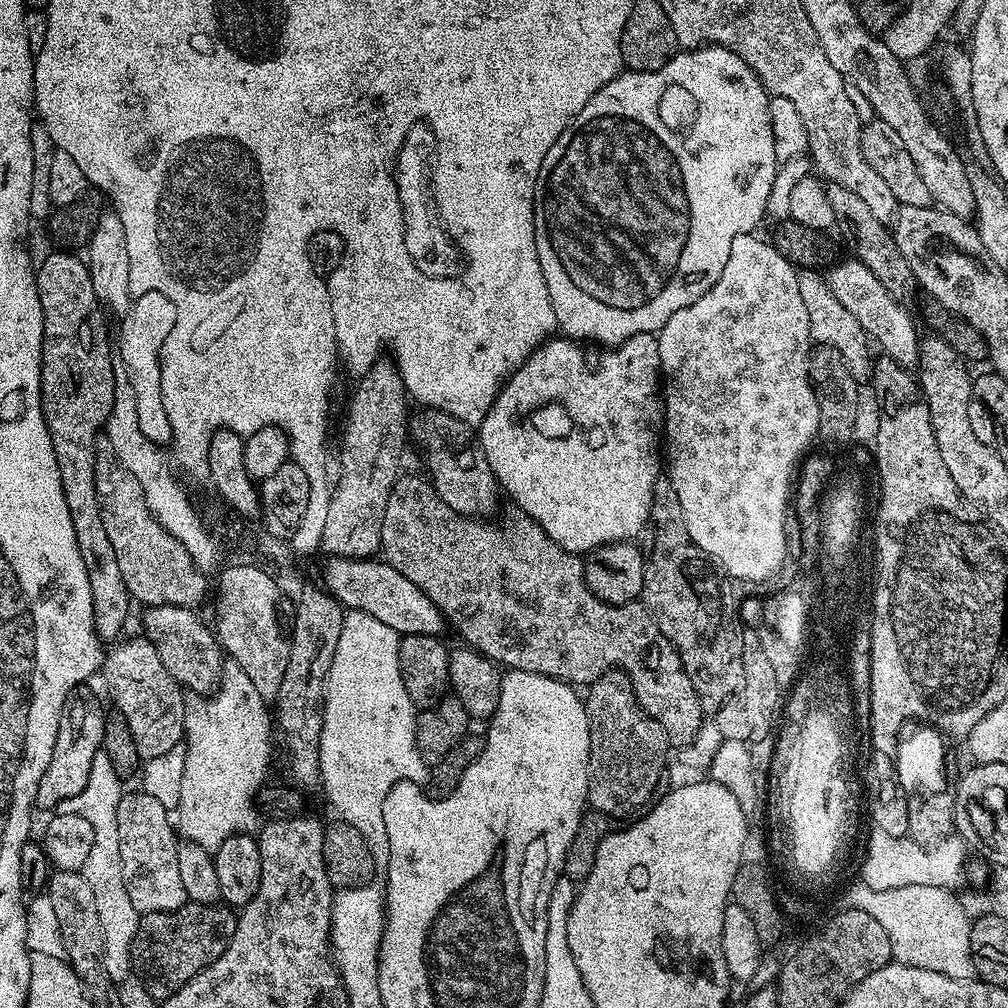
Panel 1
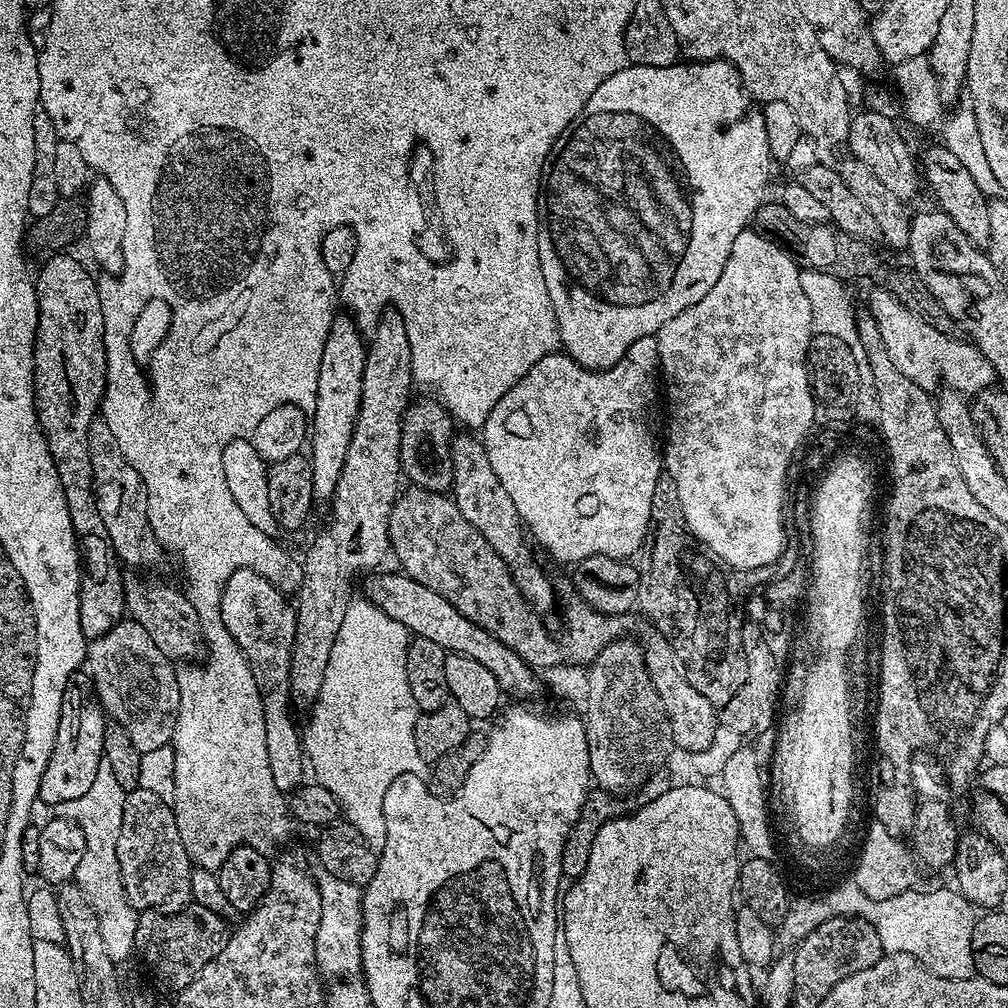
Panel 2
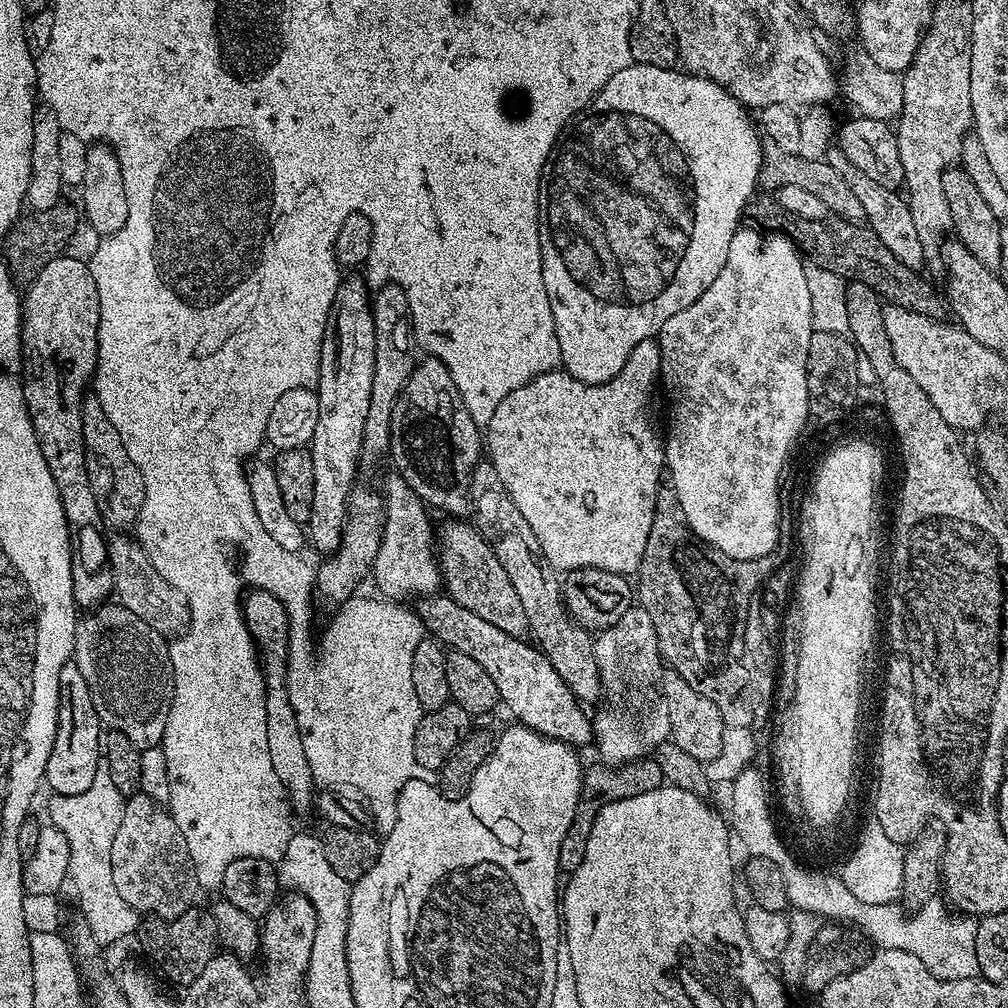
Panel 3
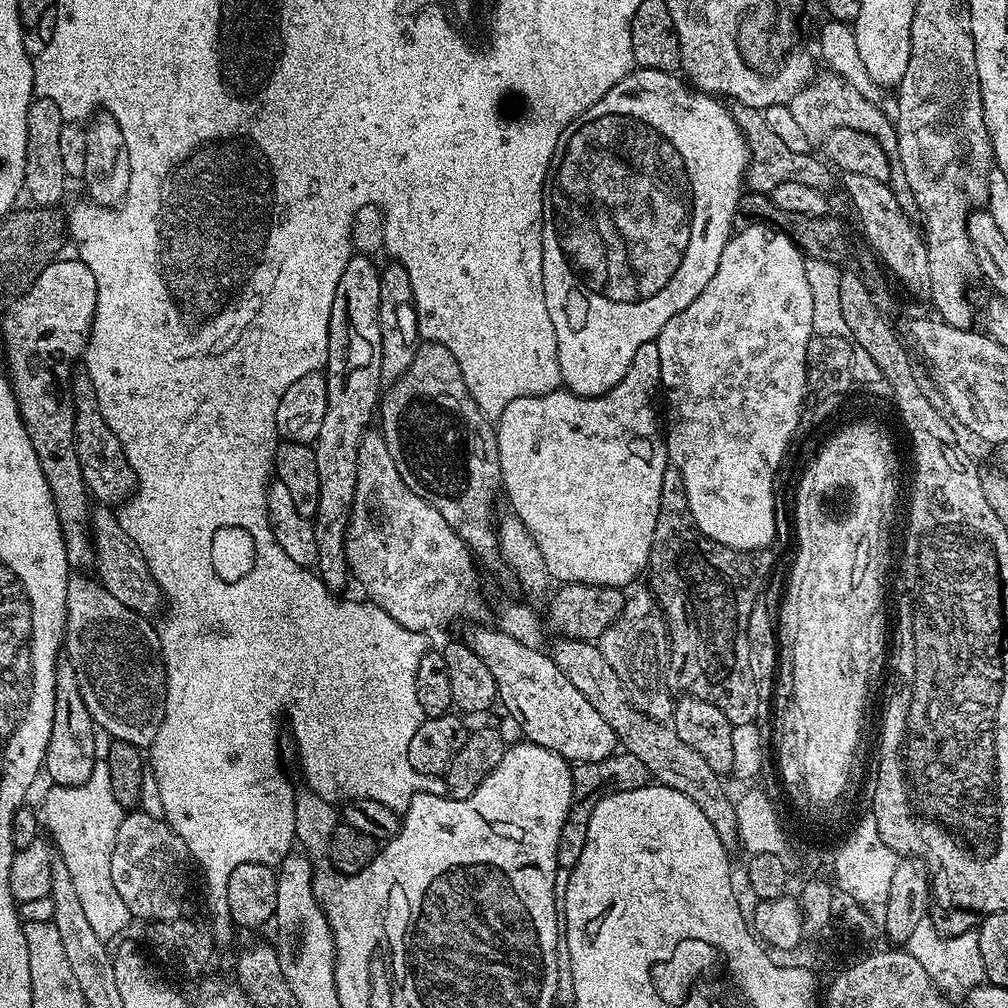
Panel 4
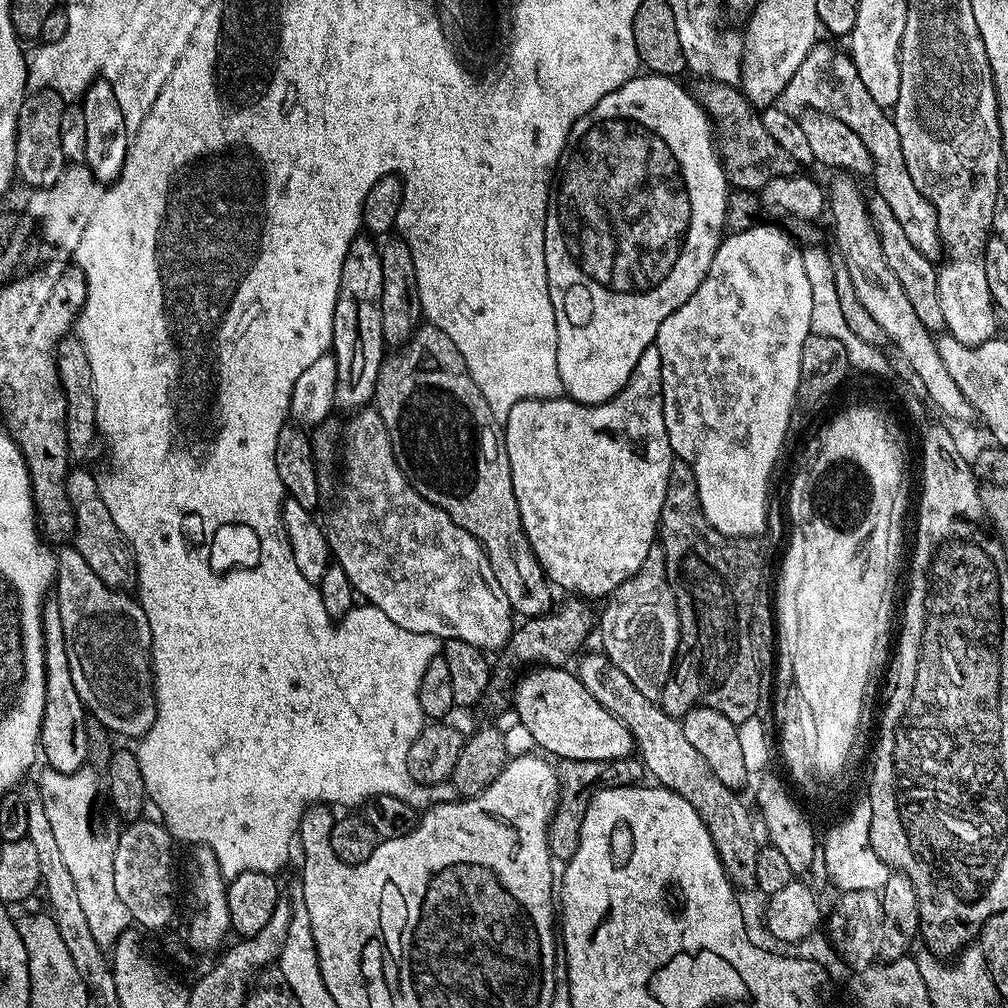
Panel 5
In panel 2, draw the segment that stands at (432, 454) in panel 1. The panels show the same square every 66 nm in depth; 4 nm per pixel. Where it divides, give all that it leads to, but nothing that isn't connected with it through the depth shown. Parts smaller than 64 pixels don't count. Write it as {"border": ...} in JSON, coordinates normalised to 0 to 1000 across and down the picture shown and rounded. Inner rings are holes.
{"border":[[[453,432],[448,438],[448,482],[447,495],[451,496],[458,514],[486,538],[488,545],[507,563],[508,572],[514,581],[514,585],[520,591],[520,595],[531,607],[543,609],[552,599],[552,587],[548,584],[548,575],[532,561],[528,548],[524,545],[525,533],[522,531],[520,519],[516,516],[514,506],[510,506],[510,498],[498,478],[494,478],[494,470],[486,462],[486,454],[482,454],[482,446],[471,432]]]}

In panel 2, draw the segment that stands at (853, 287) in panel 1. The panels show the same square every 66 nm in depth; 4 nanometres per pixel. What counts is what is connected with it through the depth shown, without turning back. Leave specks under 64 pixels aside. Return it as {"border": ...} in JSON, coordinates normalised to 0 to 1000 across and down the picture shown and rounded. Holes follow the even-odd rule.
{"border":[[[872,284],[866,287],[861,294],[860,309],[871,321],[884,358],[895,367],[899,375],[925,391],[930,388],[929,373],[933,373],[938,386],[951,389],[960,395],[967,394],[969,389],[975,389],[977,385],[989,380],[986,363],[982,363],[980,356],[970,348],[967,341],[954,335],[948,337],[947,332],[939,333],[927,327],[927,323],[915,319],[907,308],[899,308],[888,292]]]}

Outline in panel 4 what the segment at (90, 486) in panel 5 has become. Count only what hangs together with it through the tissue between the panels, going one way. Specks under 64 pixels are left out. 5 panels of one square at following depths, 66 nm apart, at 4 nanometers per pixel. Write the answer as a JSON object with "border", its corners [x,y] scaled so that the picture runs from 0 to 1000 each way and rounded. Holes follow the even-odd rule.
{"border":[[[99,502],[96,505],[96,508],[94,505],[89,512],[89,536],[93,541],[93,548],[95,544],[96,568],[94,567],[94,570],[100,581],[109,585],[109,589],[113,589],[113,593],[117,593],[117,597],[129,601],[129,605],[133,605],[137,609],[150,612],[151,606],[158,599],[160,602],[161,588],[147,567],[145,554],[141,554],[137,542],[133,542],[129,530],[125,530],[125,526],[121,526],[118,511],[107,502]]]}

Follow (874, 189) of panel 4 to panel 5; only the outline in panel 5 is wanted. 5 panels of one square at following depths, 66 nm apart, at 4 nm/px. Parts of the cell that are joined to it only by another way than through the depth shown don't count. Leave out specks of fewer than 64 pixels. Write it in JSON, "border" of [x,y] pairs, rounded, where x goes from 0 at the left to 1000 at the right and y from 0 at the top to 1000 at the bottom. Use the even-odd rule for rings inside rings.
{"border":[[[865,192],[860,195],[860,199],[861,211],[865,217],[865,223],[869,226],[871,240],[875,240],[875,256],[879,256],[879,264],[887,268],[887,276],[891,276],[895,288],[899,288],[899,296],[903,296],[903,304],[907,304],[907,312],[911,312],[911,319],[915,319],[923,327],[936,326],[935,304],[931,301],[930,263],[920,258],[915,248],[908,246],[903,236],[899,236],[899,231],[895,228],[891,216],[887,216],[879,196]]]}

